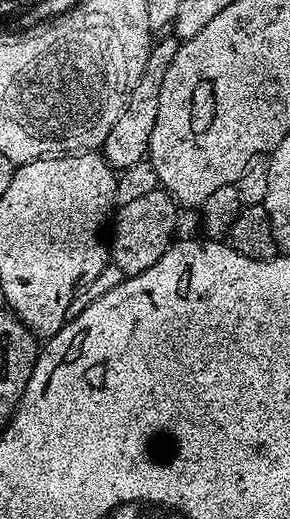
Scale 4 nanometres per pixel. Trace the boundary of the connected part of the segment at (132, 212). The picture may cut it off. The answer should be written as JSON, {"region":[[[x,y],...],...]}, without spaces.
{"region":[[[162,187],[149,195],[118,206],[109,229],[110,260],[129,277],[141,271],[149,271],[149,267],[153,267],[153,263],[157,263],[157,259],[165,255],[171,242],[176,240],[175,228],[179,225],[179,212],[181,209],[175,198]]]}

